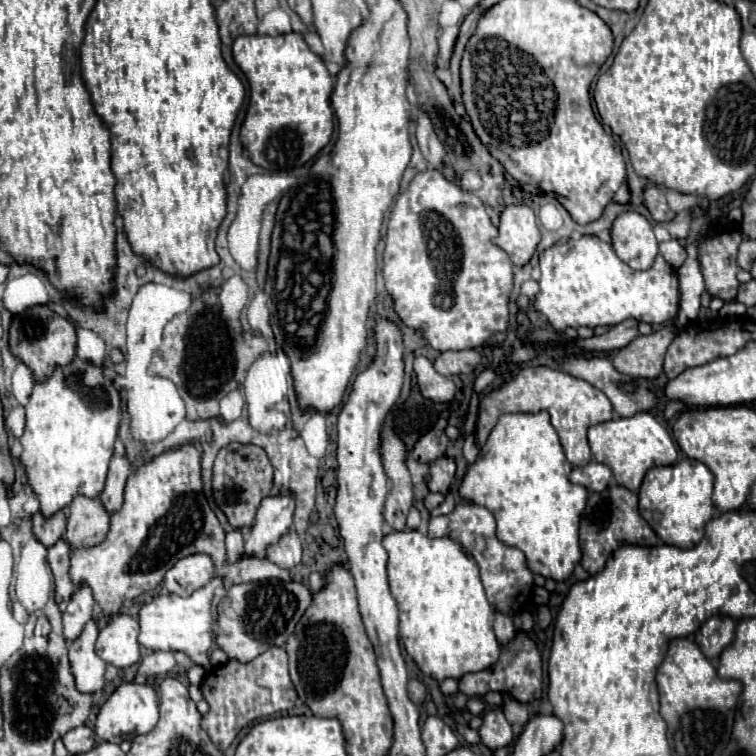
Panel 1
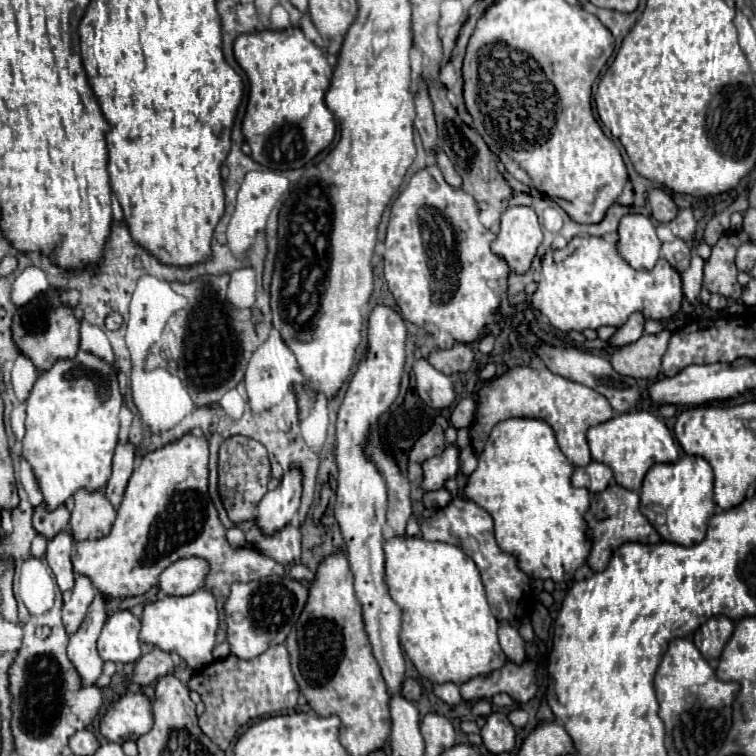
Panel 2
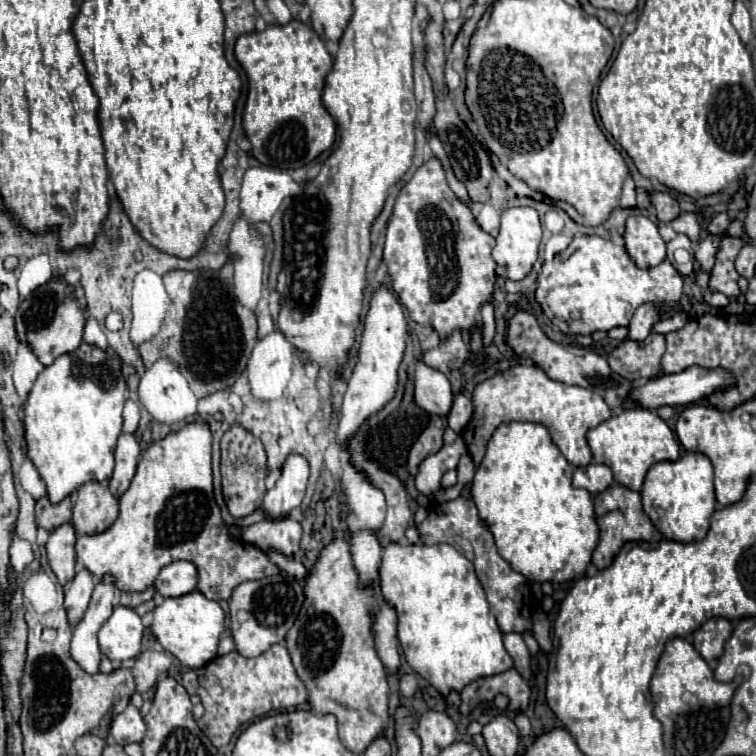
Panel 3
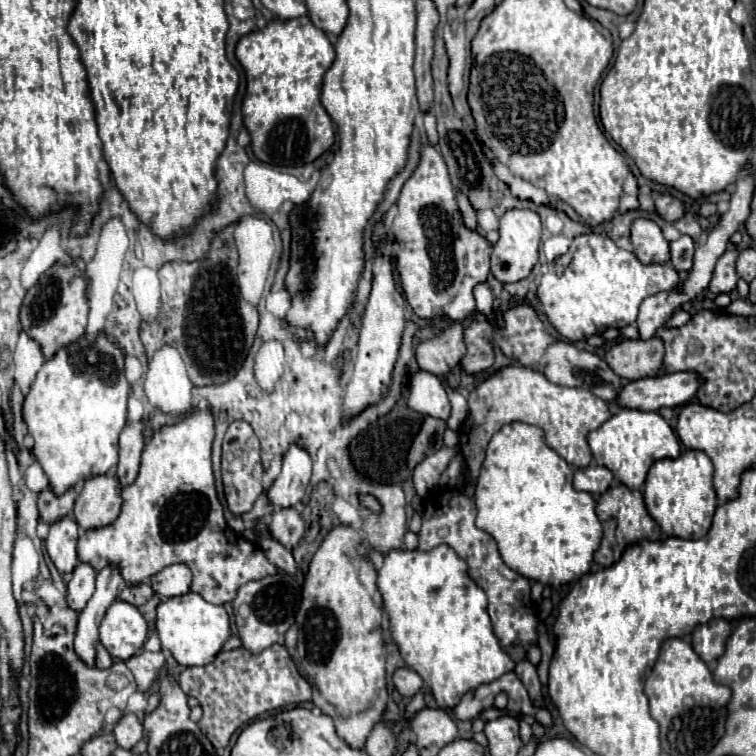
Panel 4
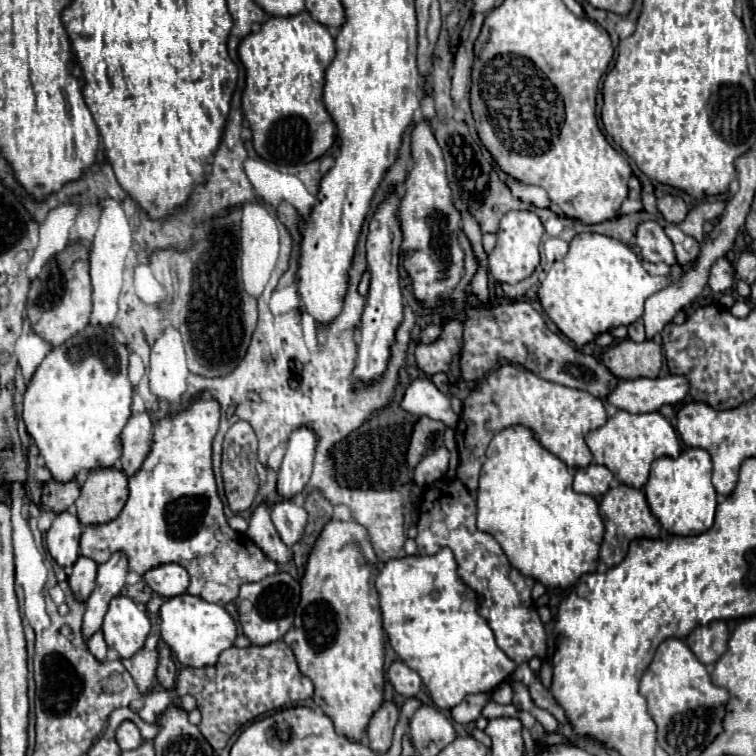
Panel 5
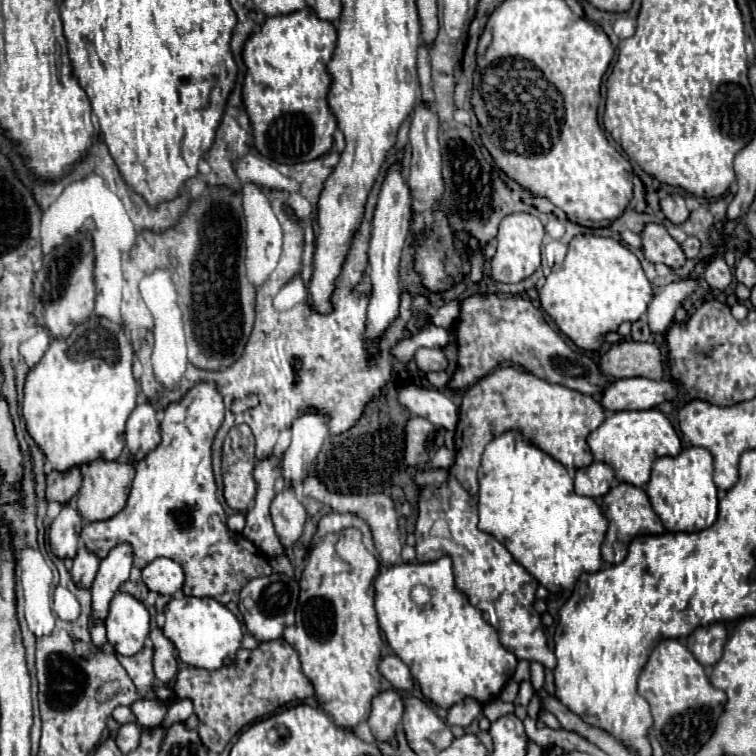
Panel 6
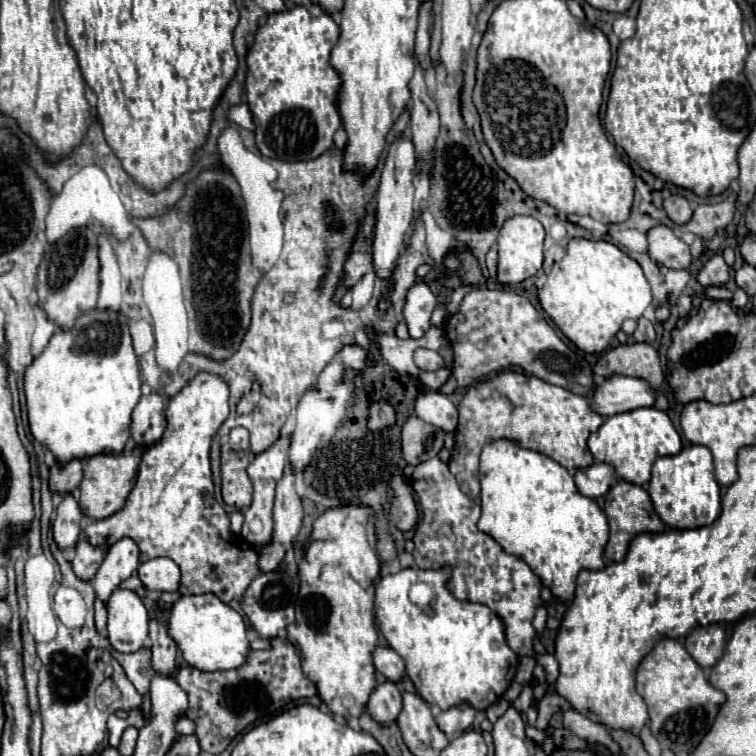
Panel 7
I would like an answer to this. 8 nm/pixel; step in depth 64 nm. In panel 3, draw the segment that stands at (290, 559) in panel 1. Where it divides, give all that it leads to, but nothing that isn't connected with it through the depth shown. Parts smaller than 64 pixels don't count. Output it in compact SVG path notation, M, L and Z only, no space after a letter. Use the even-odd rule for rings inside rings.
M284 518L280 522L262 520L242 530L242 540L264 550L264 552L278 552L284 556L294 556L300 548L302 526L292 520Z

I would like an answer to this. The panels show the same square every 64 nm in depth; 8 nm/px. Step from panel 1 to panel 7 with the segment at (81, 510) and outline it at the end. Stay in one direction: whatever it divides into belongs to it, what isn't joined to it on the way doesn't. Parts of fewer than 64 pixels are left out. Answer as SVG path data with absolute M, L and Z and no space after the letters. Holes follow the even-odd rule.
M134 448L130 454L120 454L120 456L98 454L98 456L88 458L84 464L84 478L78 486L80 488L80 502L78 502L80 510L94 520L108 518L116 514L118 510L122 510L130 490L136 484L136 474L138 474L138 464L140 464L142 454L144 454L144 448Z

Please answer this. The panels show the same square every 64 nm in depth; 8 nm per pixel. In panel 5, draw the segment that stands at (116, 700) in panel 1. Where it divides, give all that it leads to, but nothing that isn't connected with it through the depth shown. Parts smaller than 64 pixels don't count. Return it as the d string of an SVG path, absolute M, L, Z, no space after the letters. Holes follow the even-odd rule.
M124 720L118 730L116 730L116 742L120 746L120 750L134 750L142 744L140 738L140 730L132 720Z

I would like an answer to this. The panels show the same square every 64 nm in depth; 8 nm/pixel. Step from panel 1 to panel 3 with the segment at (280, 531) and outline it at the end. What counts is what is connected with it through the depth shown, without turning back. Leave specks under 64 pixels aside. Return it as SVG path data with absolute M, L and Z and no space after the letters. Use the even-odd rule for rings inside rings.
M290 454L282 468L282 476L276 482L276 488L268 490L262 500L264 514L270 520L282 520L290 516L290 512L302 504L306 482L308 462L298 454Z

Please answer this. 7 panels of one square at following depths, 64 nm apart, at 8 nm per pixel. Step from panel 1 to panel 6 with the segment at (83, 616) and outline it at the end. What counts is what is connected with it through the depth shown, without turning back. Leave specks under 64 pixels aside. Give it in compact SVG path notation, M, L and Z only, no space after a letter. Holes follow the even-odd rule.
M80 546L76 558L74 558L74 566L72 566L72 580L78 588L90 588L94 582L94 576L98 572L100 566L100 558L96 558L96 554L88 554L88 550L84 550L84 546Z

